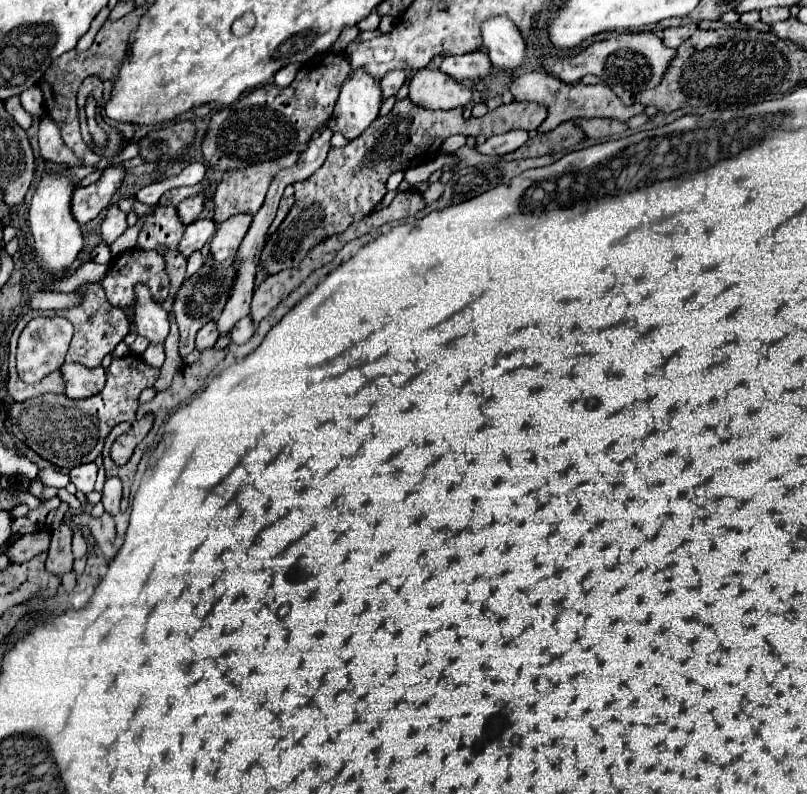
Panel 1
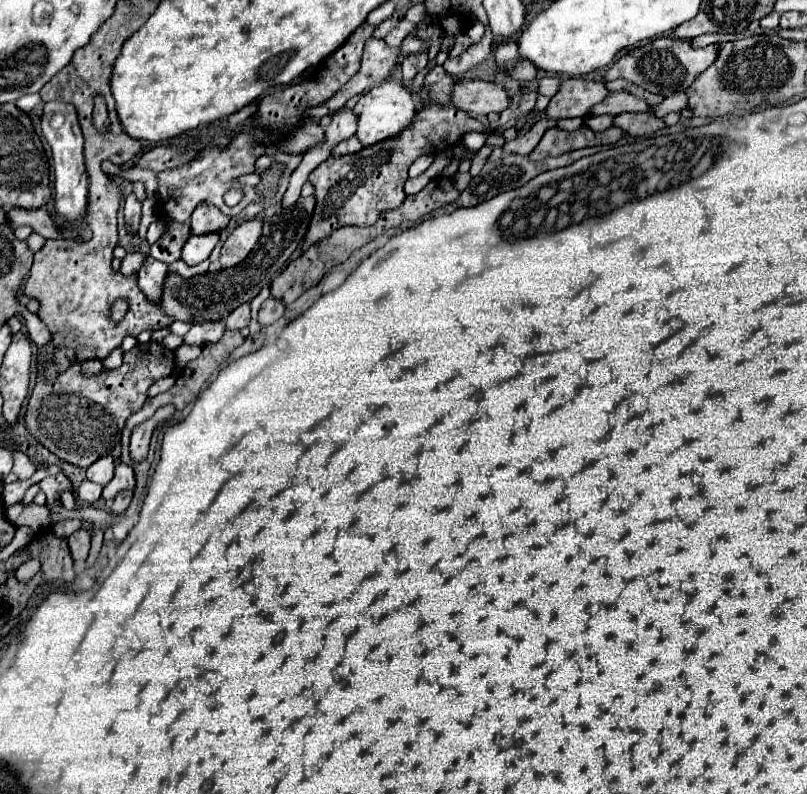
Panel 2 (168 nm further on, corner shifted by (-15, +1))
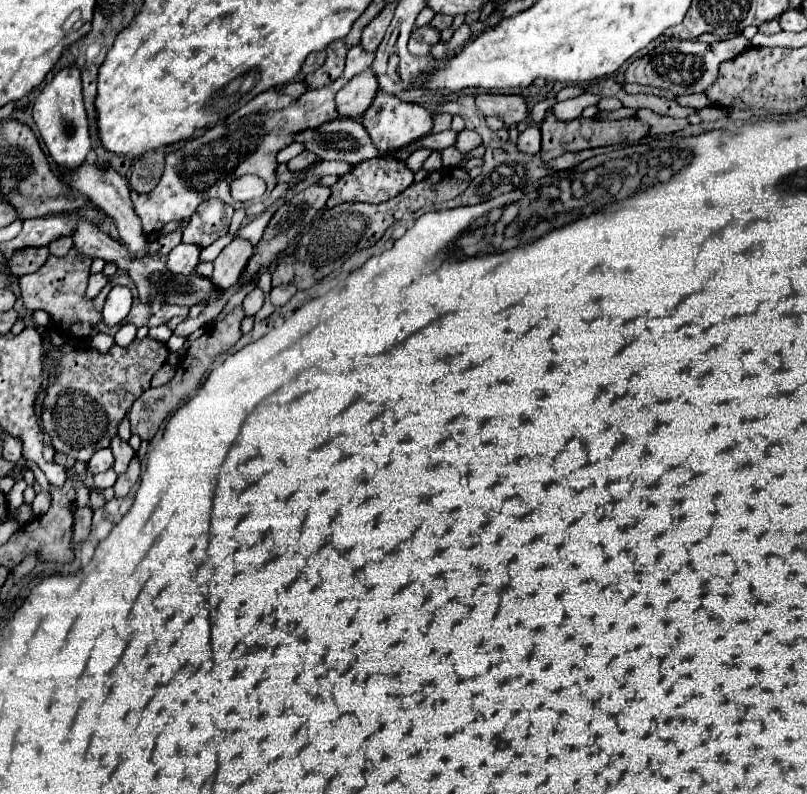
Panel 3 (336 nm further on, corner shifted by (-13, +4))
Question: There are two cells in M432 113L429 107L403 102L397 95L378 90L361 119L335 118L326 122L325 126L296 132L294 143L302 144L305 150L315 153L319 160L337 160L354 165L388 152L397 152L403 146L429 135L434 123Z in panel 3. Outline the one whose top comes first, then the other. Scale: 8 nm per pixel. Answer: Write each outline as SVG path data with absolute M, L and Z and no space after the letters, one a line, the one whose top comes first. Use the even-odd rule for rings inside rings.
M378 90L369 108L365 110L363 117L359 119L362 126L367 130L371 143L380 154L387 154L392 151L399 151L409 143L419 141L422 137L429 135L433 128L433 110L411 102L403 102L397 95Z
M338 117L326 123L325 126L296 132L294 143L302 144L319 160L337 160L352 165L382 156L359 120Z

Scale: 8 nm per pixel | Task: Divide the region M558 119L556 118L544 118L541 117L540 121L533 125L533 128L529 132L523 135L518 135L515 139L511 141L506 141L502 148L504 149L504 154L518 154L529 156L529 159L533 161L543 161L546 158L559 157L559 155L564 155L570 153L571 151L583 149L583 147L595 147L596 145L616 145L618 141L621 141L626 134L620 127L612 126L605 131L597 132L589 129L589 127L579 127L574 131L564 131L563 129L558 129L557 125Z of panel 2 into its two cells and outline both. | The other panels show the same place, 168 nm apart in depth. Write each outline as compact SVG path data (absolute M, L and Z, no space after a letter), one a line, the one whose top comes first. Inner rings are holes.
M541 117L540 121L533 125L529 132L518 135L511 141L506 141L502 148L504 154L518 154L528 156L535 150L545 131L551 127L556 127L558 119Z
M585 125L574 131L564 131L557 127L551 127L545 131L535 150L528 156L529 159L538 162L583 149L583 147L616 145L623 137L626 137L626 134L620 127L616 126L609 127L609 129L599 133L595 133Z

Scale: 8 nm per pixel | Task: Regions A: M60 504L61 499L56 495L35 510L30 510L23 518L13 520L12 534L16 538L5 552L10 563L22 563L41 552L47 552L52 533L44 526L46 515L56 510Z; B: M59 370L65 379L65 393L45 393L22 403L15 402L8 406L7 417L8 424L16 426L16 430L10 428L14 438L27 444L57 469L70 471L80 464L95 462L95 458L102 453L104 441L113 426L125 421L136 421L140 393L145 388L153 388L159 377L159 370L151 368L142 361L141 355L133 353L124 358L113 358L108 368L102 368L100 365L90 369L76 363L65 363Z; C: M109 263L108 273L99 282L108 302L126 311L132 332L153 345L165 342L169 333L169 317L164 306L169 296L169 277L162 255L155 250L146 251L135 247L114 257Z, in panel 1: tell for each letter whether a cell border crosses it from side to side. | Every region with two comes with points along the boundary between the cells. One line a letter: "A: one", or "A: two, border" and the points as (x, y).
A: two, border (44, 527), (35, 532), (15, 536)
B: two, border (105, 368), (105, 381), (103, 387), (97, 393), (83, 399), (72, 399), (64, 394)
C: two, border (163, 305), (154, 301), (146, 286), (139, 283), (134, 288), (134, 331)

